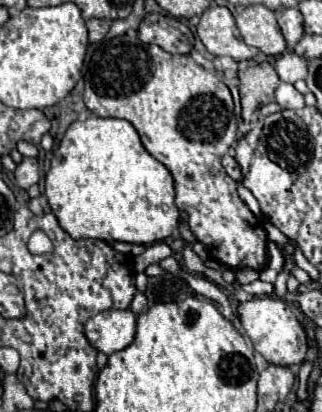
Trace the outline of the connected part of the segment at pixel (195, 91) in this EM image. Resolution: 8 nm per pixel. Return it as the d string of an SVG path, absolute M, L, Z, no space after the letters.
M120 35L104 39L88 47L88 59L84 69L84 103L98 117L118 117L130 121L146 151L168 167L176 185L176 205L188 213L188 225L196 239L208 247L212 259L232 269L252 267L260 269L266 263L266 231L254 213L242 203L236 193L236 181L224 171L220 159L236 141L236 117L230 89L224 81L192 61L190 55L172 55L158 45L144 45L136 35Z

